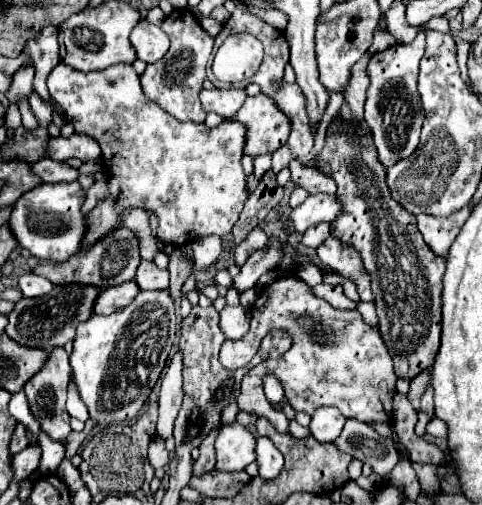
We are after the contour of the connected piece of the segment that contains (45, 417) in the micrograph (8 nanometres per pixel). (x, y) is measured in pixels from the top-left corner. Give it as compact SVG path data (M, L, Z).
M63 347L51 349L49 353L49 361L43 365L41 373L37 373L35 377L29 379L29 383L25 385L25 395L29 399L29 407L33 411L33 415L41 421L41 429L51 437L51 439L63 439L71 433L69 427L69 413L65 409L65 401L67 401L67 383L69 383L69 375L71 375L71 365L69 365L69 355L65 353Z

